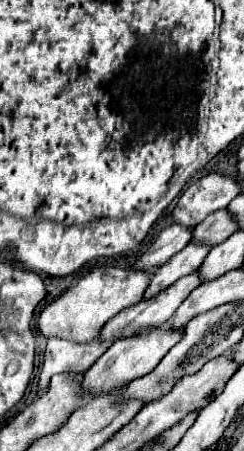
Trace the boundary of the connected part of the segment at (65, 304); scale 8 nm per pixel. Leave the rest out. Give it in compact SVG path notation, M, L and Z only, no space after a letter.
M94 268L82 280L78 280L76 286L72 286L42 310L38 320L40 334L46 338L62 338L78 344L92 342L108 320L112 320L124 308L130 308L132 304L138 304L142 300L142 292L146 290L150 276L152 274L148 272L132 272L132 268Z

